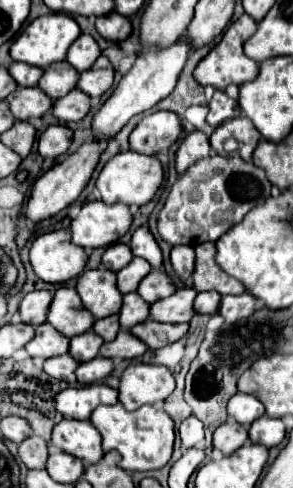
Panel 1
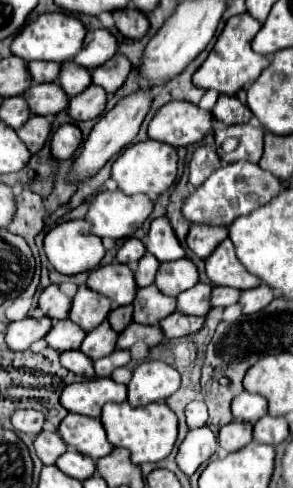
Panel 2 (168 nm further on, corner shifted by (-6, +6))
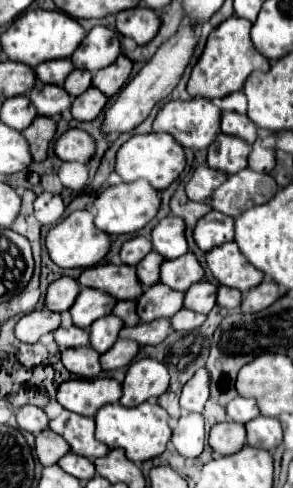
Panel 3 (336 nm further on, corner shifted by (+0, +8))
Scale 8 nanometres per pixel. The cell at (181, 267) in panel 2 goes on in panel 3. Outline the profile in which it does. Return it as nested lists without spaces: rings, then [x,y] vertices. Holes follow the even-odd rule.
[[[186,252],[184,256],[174,260],[164,260],[160,268],[160,282],[174,290],[186,292],[192,284],[200,280],[204,280],[204,268],[192,252]]]

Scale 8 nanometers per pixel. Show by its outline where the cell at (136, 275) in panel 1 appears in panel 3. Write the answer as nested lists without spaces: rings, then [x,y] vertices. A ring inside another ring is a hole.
[[[150,252],[138,266],[136,266],[136,272],[138,272],[138,278],[140,282],[144,284],[144,288],[150,288],[154,286],[158,280],[160,280],[160,264],[164,262],[162,256],[158,256],[158,252]]]

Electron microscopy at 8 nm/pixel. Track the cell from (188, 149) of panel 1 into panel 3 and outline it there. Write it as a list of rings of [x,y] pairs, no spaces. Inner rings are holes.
[[[200,166],[196,168],[192,180],[188,182],[186,186],[186,194],[190,200],[194,202],[206,202],[212,198],[212,192],[226,180],[228,176],[218,172],[218,170],[212,170],[208,166]]]

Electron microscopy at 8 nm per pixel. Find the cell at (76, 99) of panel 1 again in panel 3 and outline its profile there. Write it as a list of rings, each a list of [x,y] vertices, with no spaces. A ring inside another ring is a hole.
[[[88,88],[82,96],[72,100],[70,112],[78,122],[92,122],[94,118],[100,116],[106,102],[108,98],[102,92],[98,92],[98,88]]]

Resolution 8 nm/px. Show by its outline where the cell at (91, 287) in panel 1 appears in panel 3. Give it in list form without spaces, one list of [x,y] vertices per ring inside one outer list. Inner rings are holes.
[[[100,264],[100,266],[86,268],[80,274],[78,282],[82,286],[108,292],[116,300],[136,300],[144,292],[144,286],[140,284],[138,276],[136,276],[136,268],[126,266],[126,264],[120,264],[120,266]]]

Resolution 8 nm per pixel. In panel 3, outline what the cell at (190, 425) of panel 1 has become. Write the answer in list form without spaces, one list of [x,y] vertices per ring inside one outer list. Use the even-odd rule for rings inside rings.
[[[200,368],[194,378],[186,382],[180,396],[180,406],[184,412],[202,412],[210,396],[210,374],[206,368]]]

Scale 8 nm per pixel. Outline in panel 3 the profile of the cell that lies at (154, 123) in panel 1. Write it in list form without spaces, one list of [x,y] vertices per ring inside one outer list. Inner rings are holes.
[[[206,98],[168,102],[154,120],[154,132],[172,134],[184,148],[208,148],[220,134],[222,110]]]

